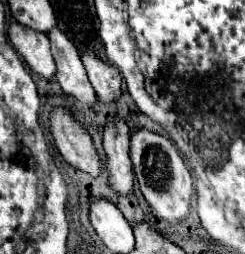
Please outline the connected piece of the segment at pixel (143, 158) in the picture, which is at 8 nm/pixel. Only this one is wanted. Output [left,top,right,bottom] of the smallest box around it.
[130,127,194,223]

